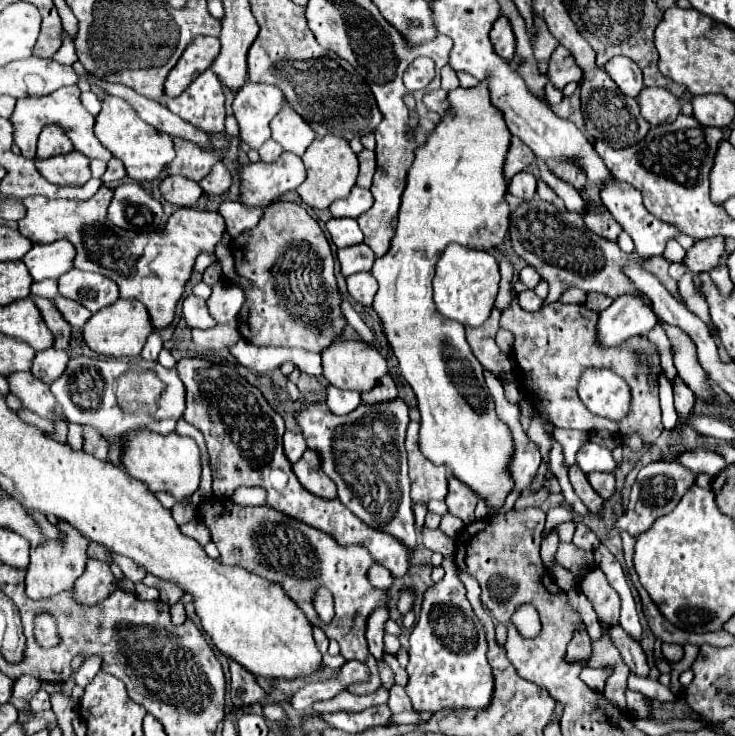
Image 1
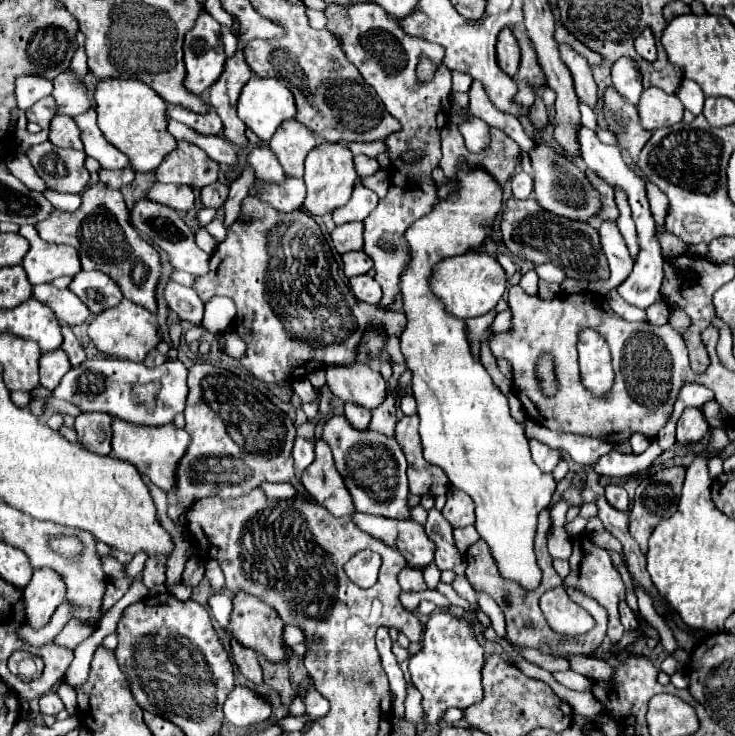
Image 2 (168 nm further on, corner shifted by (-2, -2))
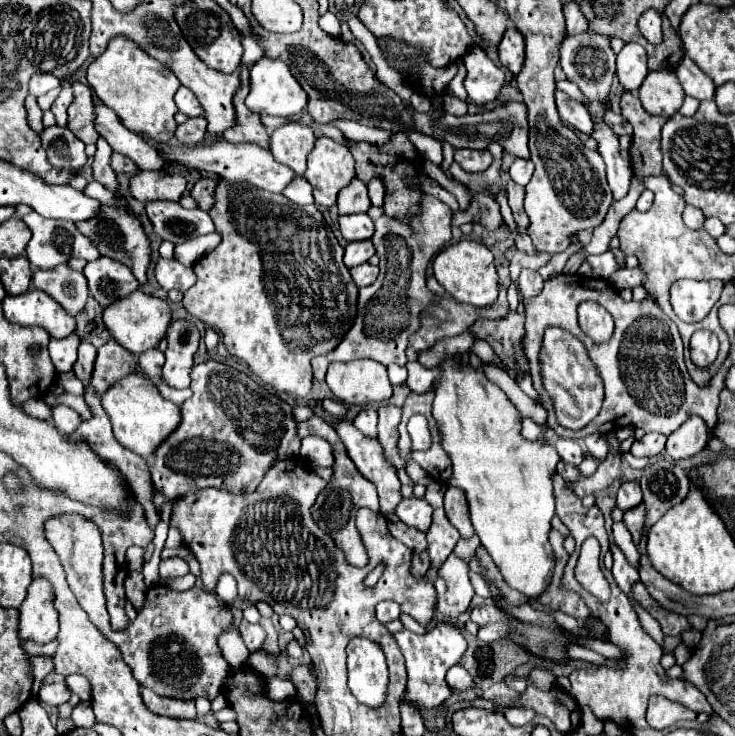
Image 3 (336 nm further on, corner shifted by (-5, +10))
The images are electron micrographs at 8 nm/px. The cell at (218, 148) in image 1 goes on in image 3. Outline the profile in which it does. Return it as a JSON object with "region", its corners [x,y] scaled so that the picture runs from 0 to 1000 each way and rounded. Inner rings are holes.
{"region":[[[268,158],[268,160],[257,160],[252,168],[241,171],[238,190],[252,198],[265,198],[279,190],[279,182],[282,182],[282,163],[276,158]]]}

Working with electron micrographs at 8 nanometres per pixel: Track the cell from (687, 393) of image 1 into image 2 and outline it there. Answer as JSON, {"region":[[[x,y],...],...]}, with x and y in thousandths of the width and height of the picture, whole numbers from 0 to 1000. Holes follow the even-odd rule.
{"region":[[[933,554],[920,573],[920,603],[947,603],[952,601],[963,587],[963,573],[958,571],[952,554]]]}

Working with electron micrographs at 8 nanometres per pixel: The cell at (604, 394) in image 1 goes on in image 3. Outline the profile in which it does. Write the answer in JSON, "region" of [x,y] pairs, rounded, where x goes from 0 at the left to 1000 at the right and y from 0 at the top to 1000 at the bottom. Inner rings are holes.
{"region":[[[793,410],[788,416],[788,443],[810,467],[820,467],[834,457],[834,432],[812,410]]]}

